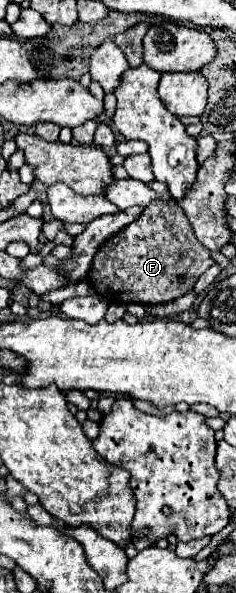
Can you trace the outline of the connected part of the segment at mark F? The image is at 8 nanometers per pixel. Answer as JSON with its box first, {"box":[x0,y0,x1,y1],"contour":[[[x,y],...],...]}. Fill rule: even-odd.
{"box":[87,197,213,305],"contour":[[[157,197],[137,221],[101,245],[93,257],[95,269],[89,269],[87,281],[107,303],[163,305],[193,289],[201,273],[213,263],[211,251],[197,241],[179,203]]]}

